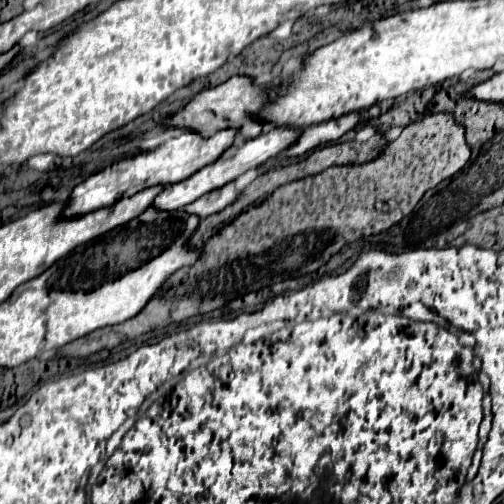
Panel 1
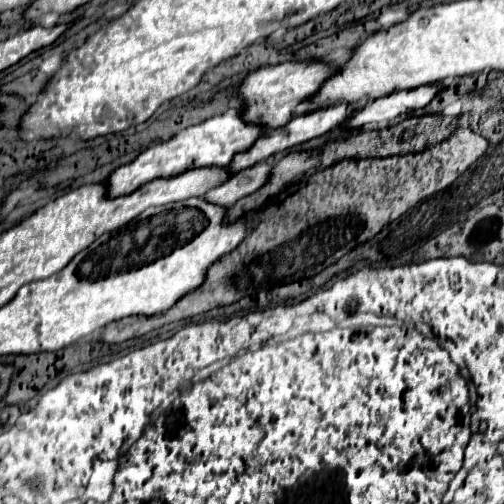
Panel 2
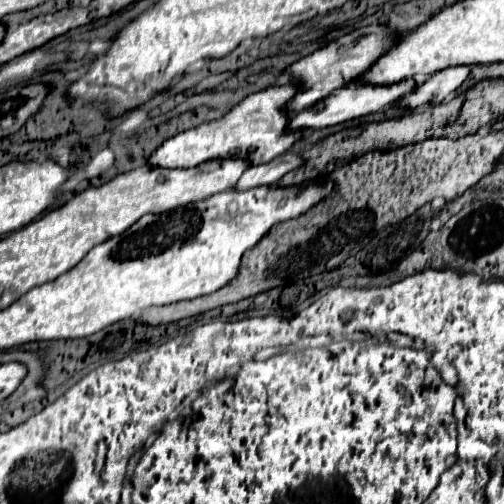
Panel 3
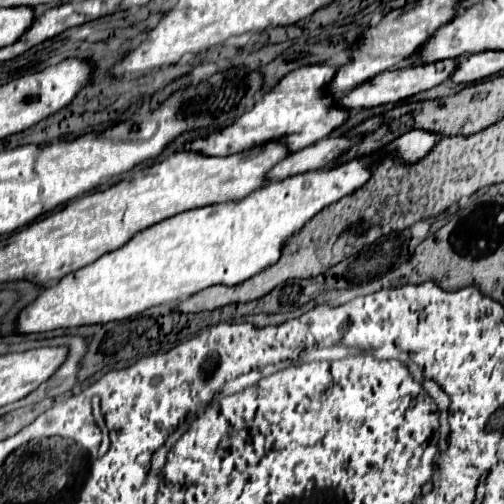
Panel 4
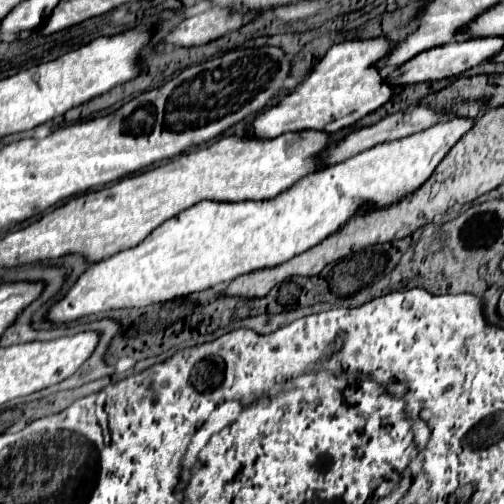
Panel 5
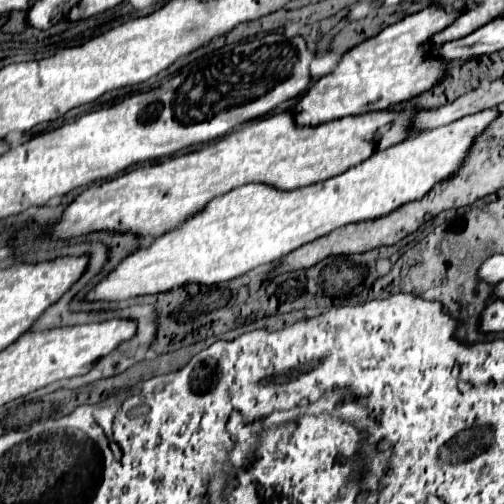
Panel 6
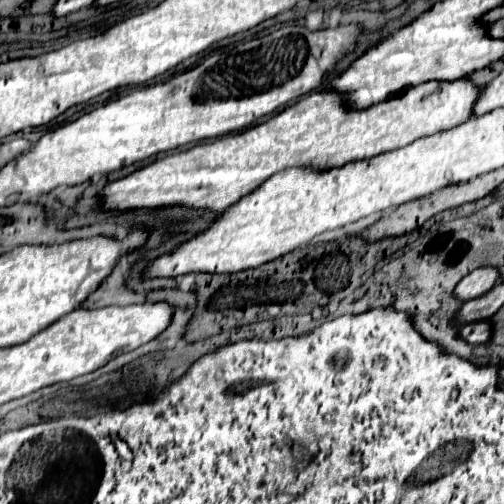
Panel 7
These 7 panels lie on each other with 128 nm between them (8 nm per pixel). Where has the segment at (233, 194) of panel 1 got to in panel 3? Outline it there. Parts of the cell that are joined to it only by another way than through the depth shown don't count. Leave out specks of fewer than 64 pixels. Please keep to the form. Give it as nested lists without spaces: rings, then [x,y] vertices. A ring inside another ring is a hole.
[[[286,152],[284,156],[278,156],[276,160],[270,160],[268,164],[250,166],[248,172],[244,172],[244,176],[240,176],[234,190],[250,190],[250,188],[258,188],[258,186],[270,186],[276,180],[280,180],[280,176],[284,176],[290,170],[296,170],[300,166],[302,166],[300,154]]]

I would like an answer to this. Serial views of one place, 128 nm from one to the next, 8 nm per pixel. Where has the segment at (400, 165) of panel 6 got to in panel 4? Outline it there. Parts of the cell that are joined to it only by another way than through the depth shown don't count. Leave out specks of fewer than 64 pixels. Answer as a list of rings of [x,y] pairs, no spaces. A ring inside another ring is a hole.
[[[412,130],[404,136],[400,136],[398,140],[394,140],[388,148],[386,154],[394,154],[400,160],[420,160],[422,156],[426,156],[432,146],[436,144],[436,136],[430,132],[422,132],[422,130]],[[382,154],[374,158],[356,158],[346,164],[340,164],[336,168],[324,168],[314,170],[306,174],[298,174],[286,180],[270,182],[266,188],[260,188],[260,192],[252,192],[252,196],[244,200],[232,200],[228,204],[210,204],[194,210],[180,212],[176,216],[170,216],[168,220],[162,220],[154,224],[152,228],[144,228],[128,240],[122,248],[116,248],[114,252],[106,252],[92,264],[66,274],[58,284],[48,286],[34,302],[30,302],[16,318],[14,332],[16,334],[40,334],[50,332],[58,328],[78,328],[78,326],[92,326],[92,324],[106,324],[112,320],[124,320],[128,316],[140,314],[146,308],[164,304],[164,302],[176,302],[182,298],[188,298],[204,288],[210,286],[236,286],[256,272],[262,272],[270,264],[274,264],[280,258],[282,246],[286,240],[296,234],[314,214],[318,214],[328,204],[338,202],[340,198],[352,194],[362,184],[368,182],[372,176],[372,162],[378,160]]]

